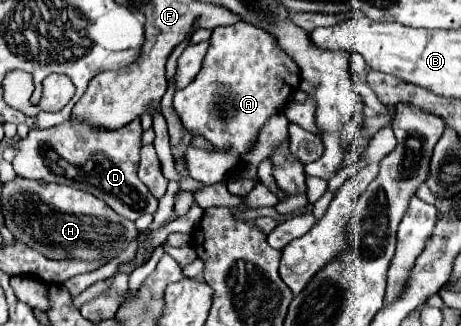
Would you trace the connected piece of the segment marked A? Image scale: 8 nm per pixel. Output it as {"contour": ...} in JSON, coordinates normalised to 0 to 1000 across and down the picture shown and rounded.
{"contour":[[[540,71],[462,89],[440,206],[423,248],[380,285],[380,334],[414,414],[436,414],[471,463],[406,451],[410,537],[445,567],[492,555],[523,475],[540,469],[584,359],[610,347],[653,261],[644,193],[605,144],[601,113]]]}

